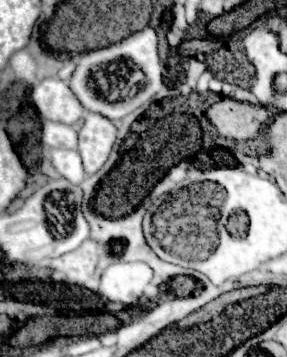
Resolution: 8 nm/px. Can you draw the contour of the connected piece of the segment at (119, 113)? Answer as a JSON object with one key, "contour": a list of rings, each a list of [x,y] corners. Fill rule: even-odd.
{"contour":[[[144,27],[110,47],[76,55],[72,61],[76,63],[70,79],[72,93],[82,103],[84,111],[98,113],[110,121],[126,117],[164,89],[166,67],[158,57],[158,39],[152,27]]]}

